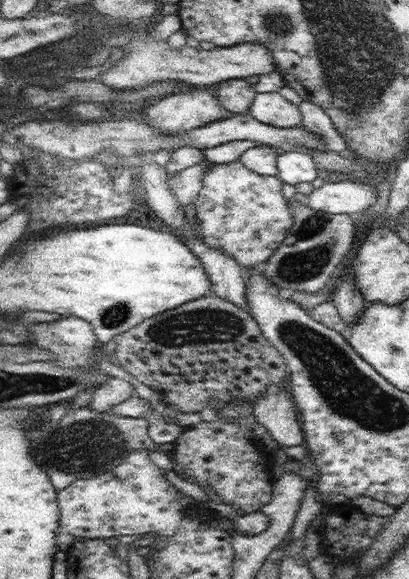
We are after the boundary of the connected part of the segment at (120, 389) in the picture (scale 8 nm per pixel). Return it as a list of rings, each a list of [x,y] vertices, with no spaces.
[[[111,377],[99,388],[96,388],[93,398],[89,403],[89,408],[93,412],[109,413],[113,407],[125,403],[128,398],[134,395],[135,391],[131,383],[116,377]]]

